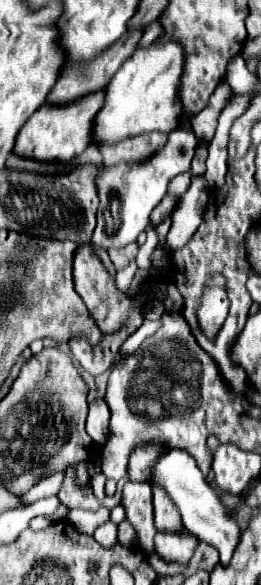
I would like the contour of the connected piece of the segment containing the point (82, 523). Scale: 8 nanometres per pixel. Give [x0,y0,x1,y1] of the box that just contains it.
[68,506,110,536]

